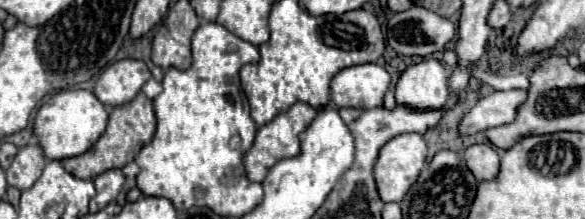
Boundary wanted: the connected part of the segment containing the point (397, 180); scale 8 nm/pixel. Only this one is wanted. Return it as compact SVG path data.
M415 132L399 134L391 138L389 142L385 142L383 148L379 150L379 158L373 168L381 200L383 202L401 202L403 196L409 192L409 188L417 182L417 176L425 168L425 160L427 160L427 144L421 134L415 134Z

